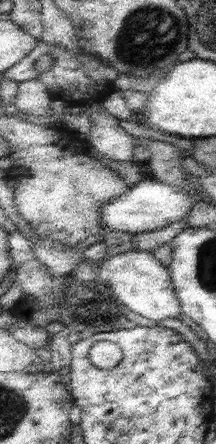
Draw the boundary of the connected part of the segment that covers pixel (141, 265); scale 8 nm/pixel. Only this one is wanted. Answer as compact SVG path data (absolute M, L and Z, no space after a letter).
M133 249L117 255L113 254L97 270L108 286L116 288L116 296L122 298L128 310L132 312L138 312L150 320L178 318L184 313L181 300L174 288L171 270L154 253Z

